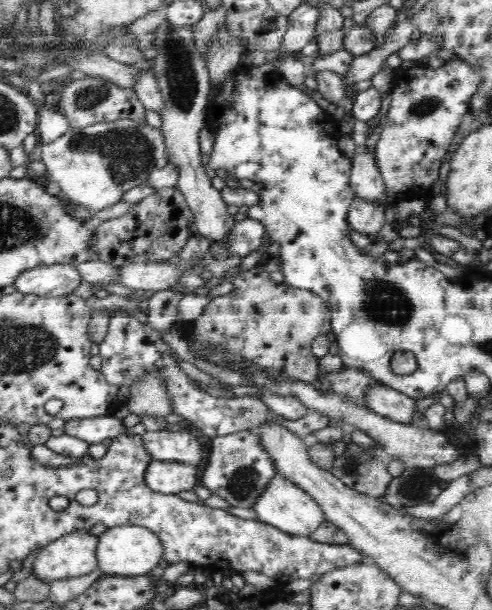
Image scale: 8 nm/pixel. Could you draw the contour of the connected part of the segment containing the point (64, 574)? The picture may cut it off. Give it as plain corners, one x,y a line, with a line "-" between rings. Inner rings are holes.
87,528
61,535
34,554
27,572
44,582
90,575
97,569
96,545
99,536

